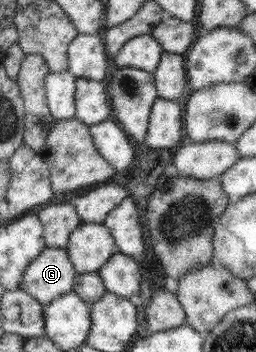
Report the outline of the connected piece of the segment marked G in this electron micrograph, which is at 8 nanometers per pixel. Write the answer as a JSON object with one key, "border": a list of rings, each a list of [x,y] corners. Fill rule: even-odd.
{"border":[[[46,246],[26,268],[17,288],[33,296],[45,307],[57,296],[73,292],[76,276],[65,249]]]}

